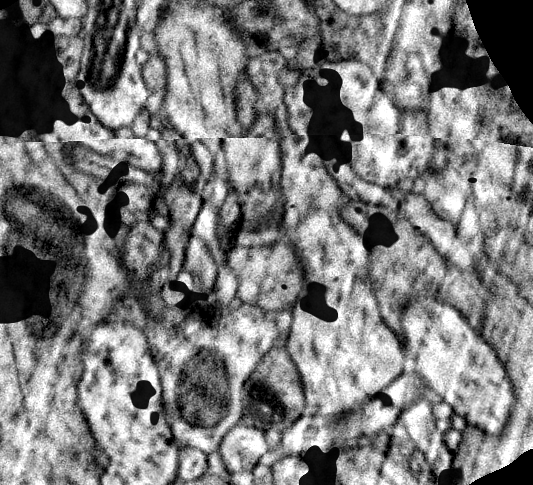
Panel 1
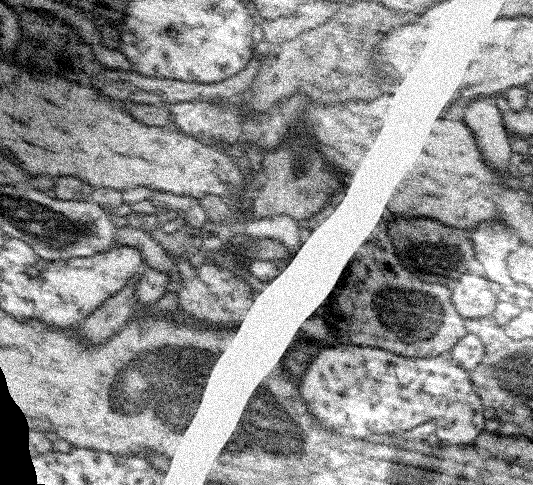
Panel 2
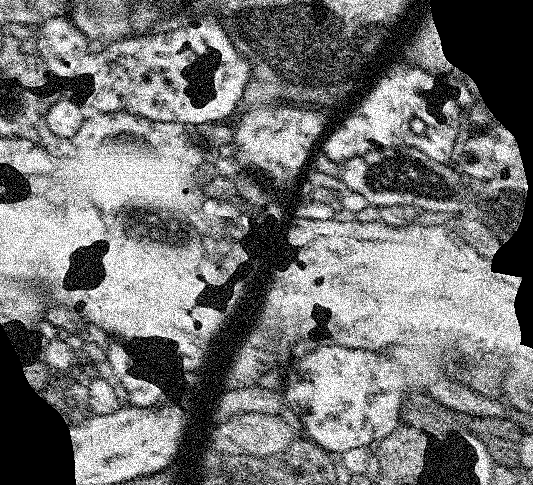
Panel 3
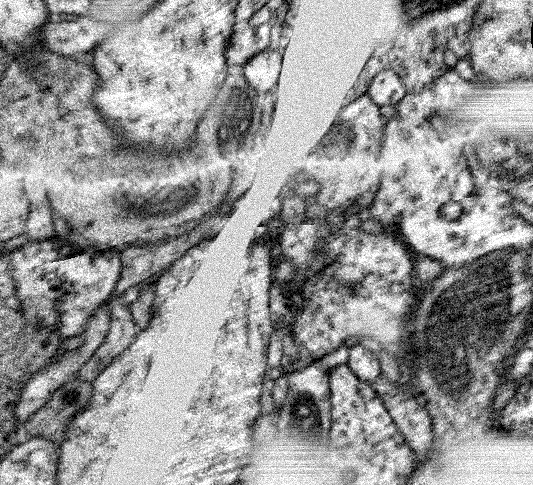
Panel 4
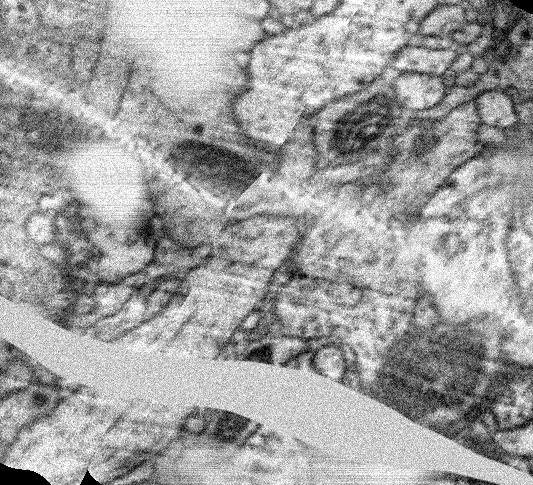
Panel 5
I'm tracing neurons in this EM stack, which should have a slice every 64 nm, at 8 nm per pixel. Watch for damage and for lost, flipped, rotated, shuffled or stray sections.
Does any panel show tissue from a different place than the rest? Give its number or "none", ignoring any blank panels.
none

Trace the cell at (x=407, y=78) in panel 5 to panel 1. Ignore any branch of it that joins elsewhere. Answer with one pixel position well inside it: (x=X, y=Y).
(x=242, y=444)

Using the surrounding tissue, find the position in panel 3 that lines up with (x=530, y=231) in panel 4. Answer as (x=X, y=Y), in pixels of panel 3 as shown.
(x=207, y=2)

